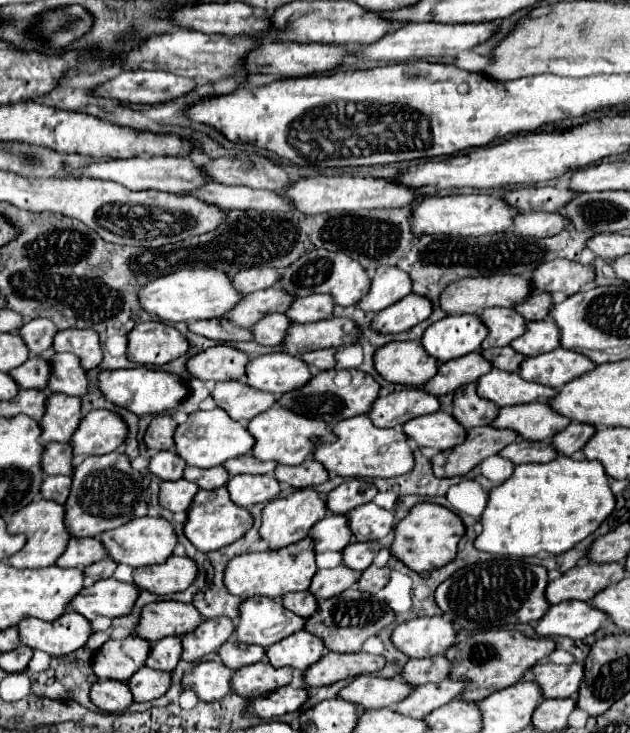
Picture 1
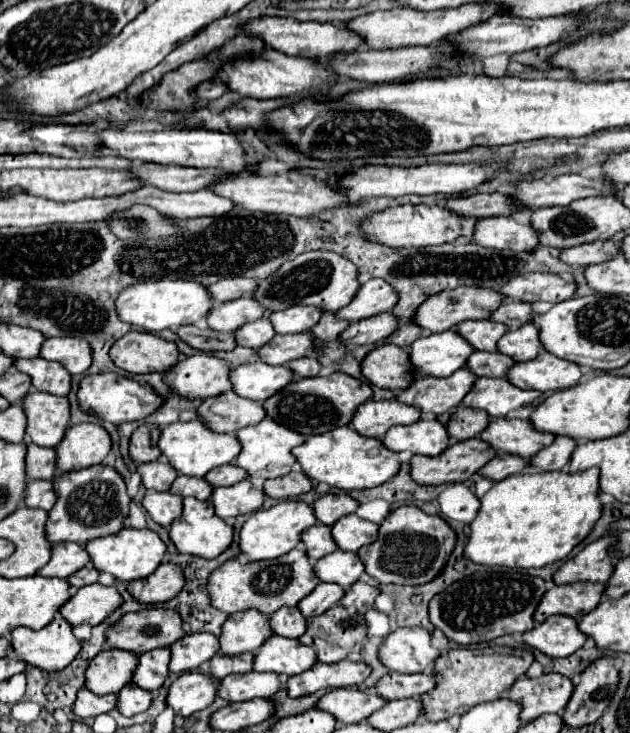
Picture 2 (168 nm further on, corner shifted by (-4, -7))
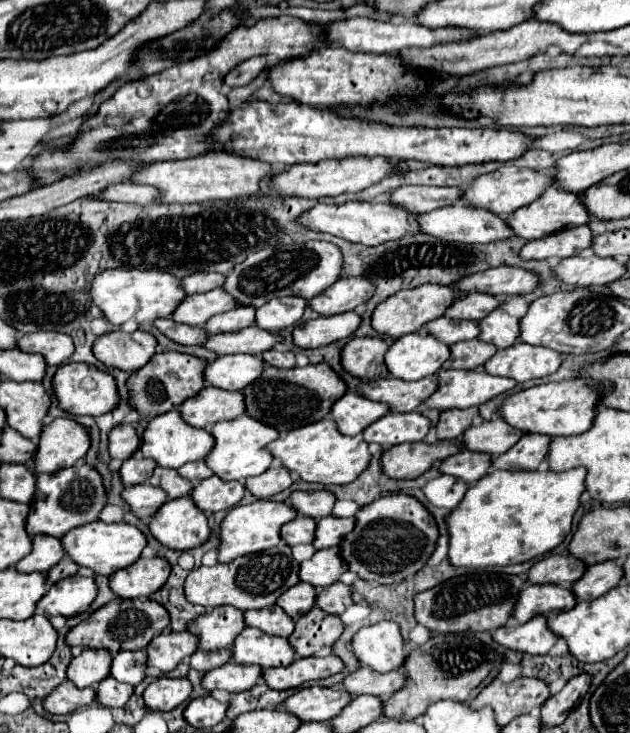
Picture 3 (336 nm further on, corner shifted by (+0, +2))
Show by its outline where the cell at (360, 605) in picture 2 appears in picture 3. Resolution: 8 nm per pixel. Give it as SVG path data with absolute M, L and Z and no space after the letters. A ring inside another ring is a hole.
M342 581L332 583L330 587L324 587L318 593L316 605L320 609L324 609L326 613L342 615L350 605L354 605L354 601L352 601L352 587L350 585L344 585Z

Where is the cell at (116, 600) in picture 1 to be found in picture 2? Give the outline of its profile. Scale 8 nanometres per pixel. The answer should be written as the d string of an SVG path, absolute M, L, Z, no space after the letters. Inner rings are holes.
M90 584L90 586L82 586L68 602L60 606L58 612L72 626L78 626L78 624L96 626L120 604L122 604L122 598L112 586Z

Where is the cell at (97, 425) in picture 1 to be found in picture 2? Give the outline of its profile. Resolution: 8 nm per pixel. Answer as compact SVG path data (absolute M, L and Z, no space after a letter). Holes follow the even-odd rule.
M76 424L66 430L58 442L56 468L60 472L74 472L100 464L110 452L112 440L100 424Z

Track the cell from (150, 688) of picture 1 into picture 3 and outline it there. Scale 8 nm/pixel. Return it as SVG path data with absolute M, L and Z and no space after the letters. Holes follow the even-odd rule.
M106 677L98 687L96 687L96 697L104 707L124 707L128 699L132 697L134 687L126 683L118 683L114 677Z

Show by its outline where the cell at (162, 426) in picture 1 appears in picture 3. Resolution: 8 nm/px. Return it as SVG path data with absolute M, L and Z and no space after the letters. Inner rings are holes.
M126 423L126 425L114 427L108 435L108 439L110 439L108 449L110 449L112 459L122 459L124 461L124 459L132 457L140 447L140 439L142 439L140 435L142 433L140 433L138 425Z

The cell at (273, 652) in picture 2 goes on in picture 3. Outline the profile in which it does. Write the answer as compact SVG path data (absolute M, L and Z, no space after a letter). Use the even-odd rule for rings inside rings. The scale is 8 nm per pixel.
M246 627L234 641L234 661L242 665L260 667L286 667L294 661L294 647L288 639L278 635L266 635L256 627Z

